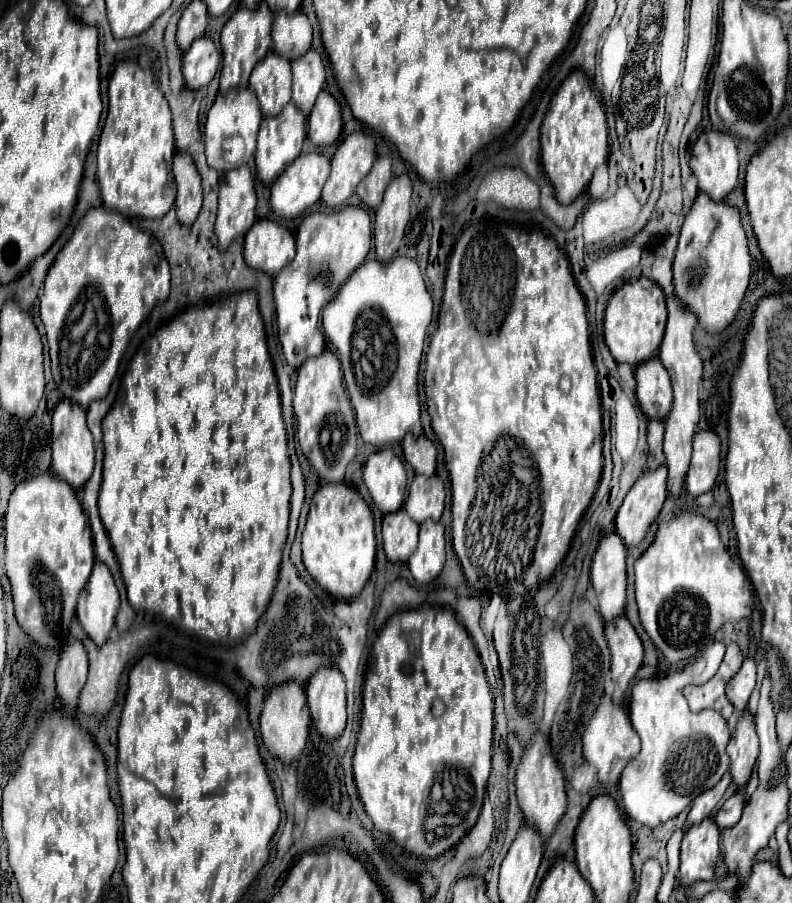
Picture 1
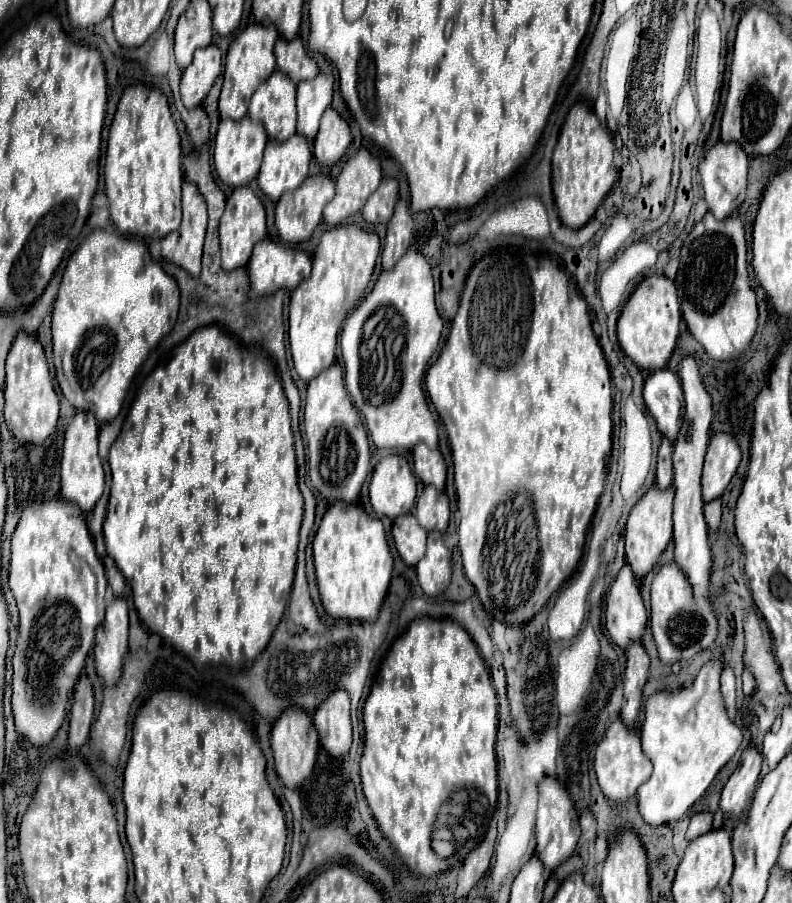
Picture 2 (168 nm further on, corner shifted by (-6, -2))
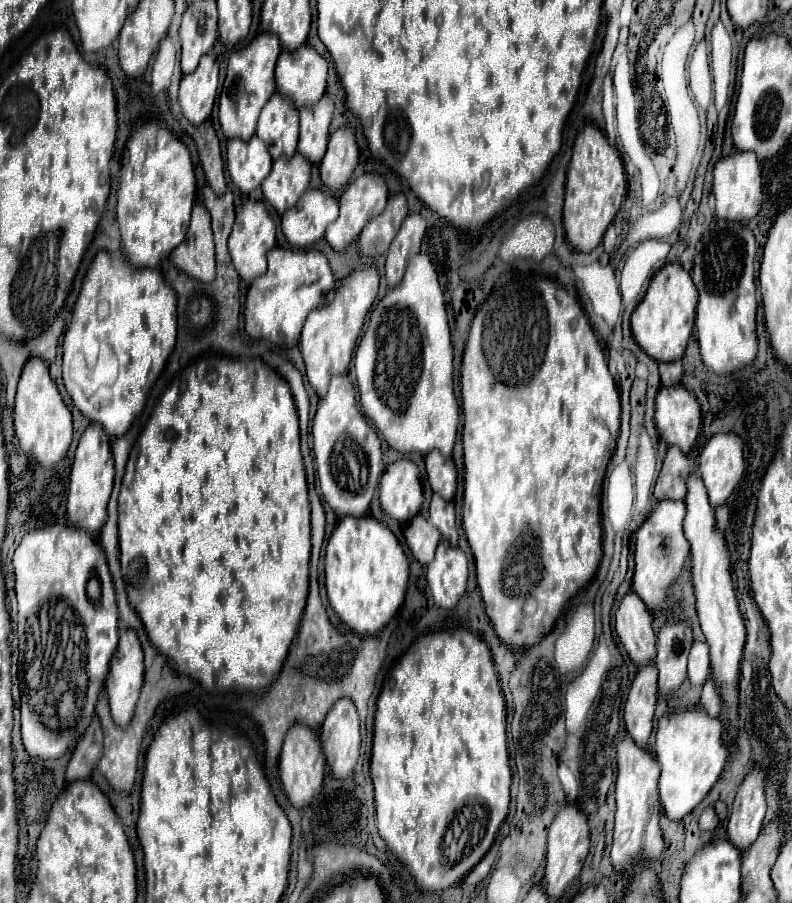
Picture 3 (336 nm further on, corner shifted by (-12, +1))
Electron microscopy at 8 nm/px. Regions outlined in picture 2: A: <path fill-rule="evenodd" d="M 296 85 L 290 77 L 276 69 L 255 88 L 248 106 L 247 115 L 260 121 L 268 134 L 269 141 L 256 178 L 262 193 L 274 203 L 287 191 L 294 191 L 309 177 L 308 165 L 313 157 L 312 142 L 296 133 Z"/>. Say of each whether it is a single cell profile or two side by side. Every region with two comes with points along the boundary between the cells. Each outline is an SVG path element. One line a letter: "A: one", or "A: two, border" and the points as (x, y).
A: two, border (296, 134), (282, 140), (269, 140)

